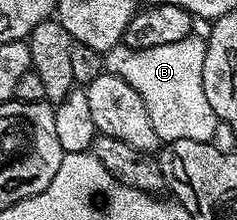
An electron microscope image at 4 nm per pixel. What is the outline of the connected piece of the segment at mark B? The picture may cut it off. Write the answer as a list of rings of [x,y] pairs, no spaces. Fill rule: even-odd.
[[[191,34],[188,38],[180,38],[180,42],[168,42],[168,46],[152,46],[144,50],[132,50],[127,44],[120,43],[109,48],[103,55],[103,69],[114,76],[124,78],[140,98],[144,98],[144,106],[148,106],[148,118],[152,118],[159,141],[187,140],[188,142],[211,143],[215,139],[220,121],[218,115],[208,106],[208,97],[204,95],[204,54],[206,40]]]

